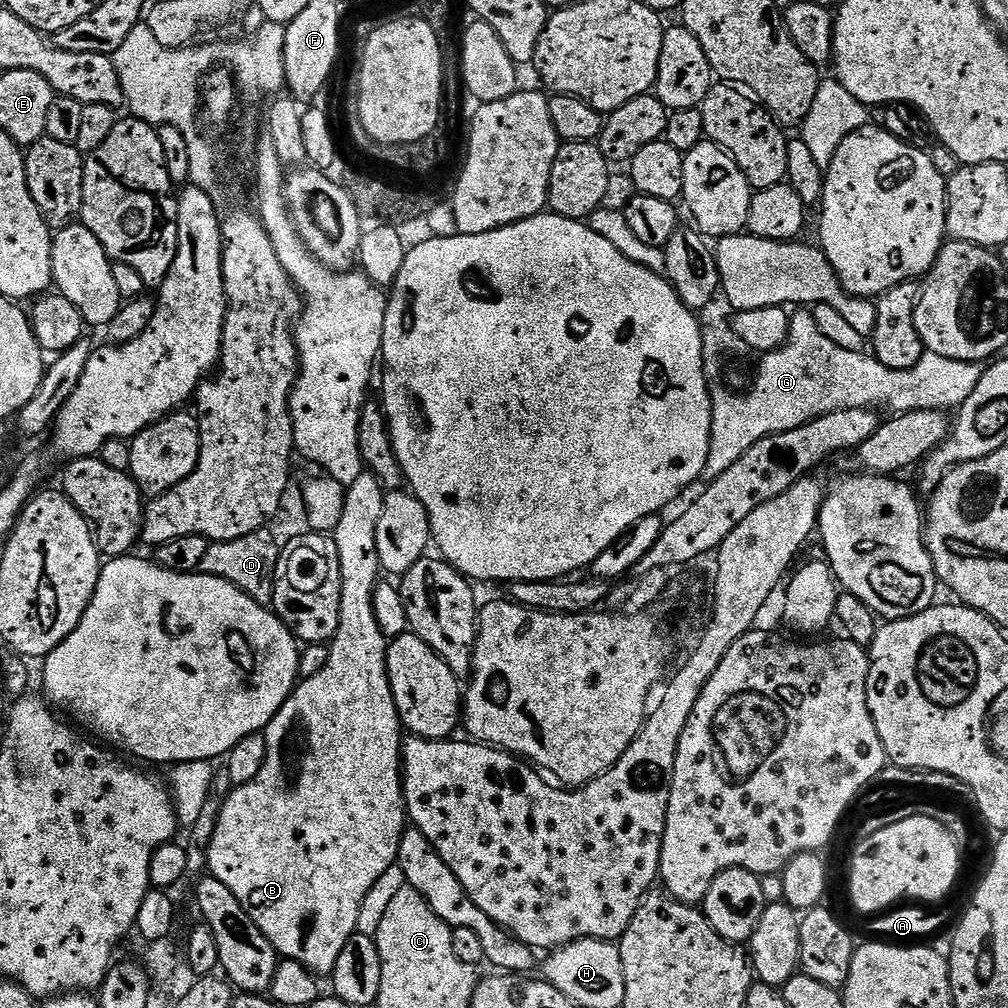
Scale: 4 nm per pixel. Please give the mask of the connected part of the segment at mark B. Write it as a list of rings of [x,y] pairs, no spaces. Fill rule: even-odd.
[[[365,474],[358,478],[358,482],[347,485],[342,506],[342,522],[338,522],[334,537],[338,546],[338,561],[341,563],[341,613],[338,617],[336,635],[330,641],[328,653],[330,662],[319,674],[309,680],[301,679],[292,689],[292,695],[278,710],[278,714],[268,723],[262,735],[266,738],[268,753],[262,770],[258,770],[258,778],[250,782],[233,787],[229,796],[223,797],[220,806],[220,817],[217,820],[217,829],[214,830],[213,840],[207,851],[207,871],[250,914],[254,926],[262,930],[262,934],[274,946],[274,950],[286,960],[293,960],[317,978],[331,977],[334,966],[338,962],[338,954],[342,954],[342,946],[350,942],[350,938],[357,935],[358,914],[362,909],[363,899],[370,893],[378,878],[386,870],[397,863],[399,843],[402,842],[406,829],[406,809],[404,807],[404,781],[402,779],[402,761],[400,759],[400,746],[402,743],[402,725],[400,715],[394,702],[392,687],[388,681],[388,657],[389,641],[382,634],[378,626],[378,618],[374,618],[374,594],[376,585],[381,583],[382,569],[378,550],[376,549],[376,535],[378,534],[378,518],[382,518],[382,506],[386,489],[377,476]]]

